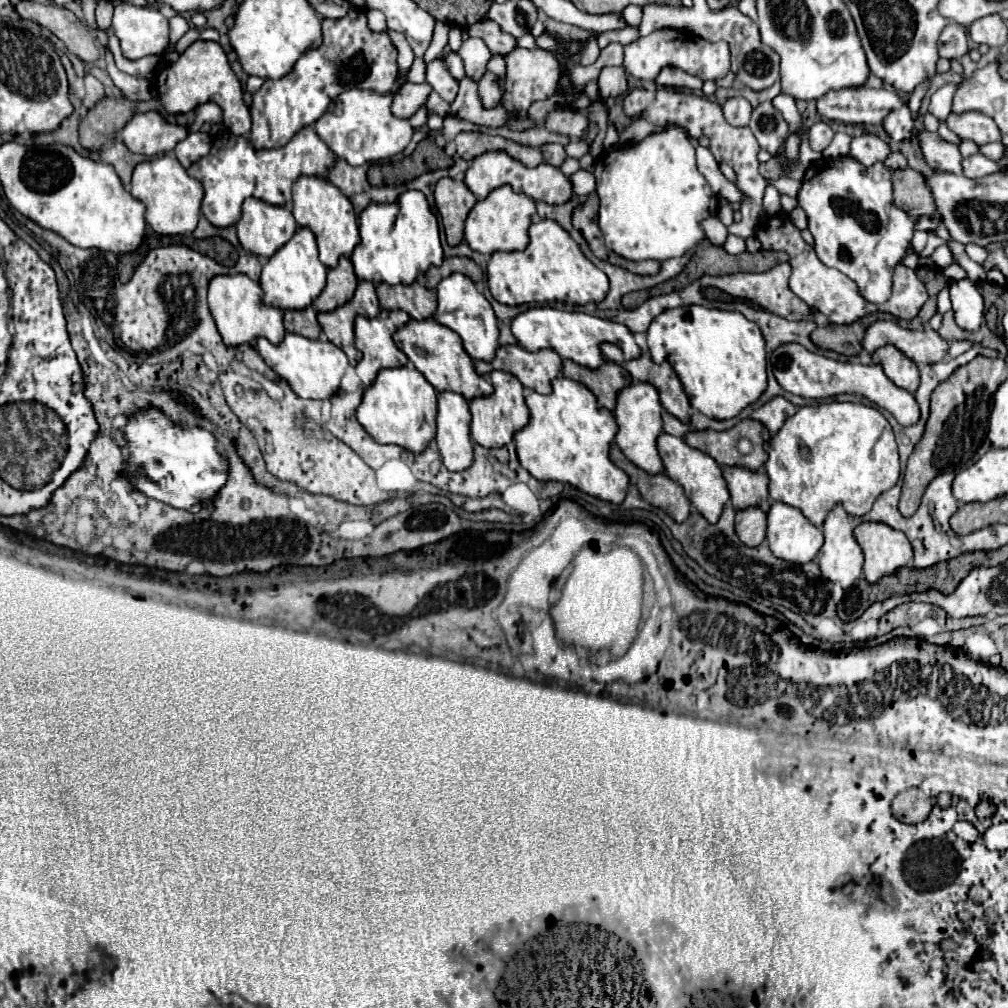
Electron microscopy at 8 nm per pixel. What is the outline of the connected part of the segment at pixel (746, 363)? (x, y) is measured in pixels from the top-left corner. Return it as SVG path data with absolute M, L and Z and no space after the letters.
M702 305L666 309L652 321L646 337L652 361L668 361L678 373L690 405L712 419L736 417L768 387L766 341L760 327L738 311L718 311Z

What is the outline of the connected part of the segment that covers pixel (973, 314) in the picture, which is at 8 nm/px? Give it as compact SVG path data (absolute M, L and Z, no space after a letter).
M970 279L950 283L950 299L956 325L966 331L978 331L984 315L982 295Z

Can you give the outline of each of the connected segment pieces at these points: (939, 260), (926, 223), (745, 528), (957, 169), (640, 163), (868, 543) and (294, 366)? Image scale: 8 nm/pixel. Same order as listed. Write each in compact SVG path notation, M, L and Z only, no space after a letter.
M940 245L940 247L932 253L932 257L934 257L934 261L936 261L938 267L948 267L950 263L954 263L954 255L952 255L952 251L950 251L948 245Z
M934 215L934 217L918 217L916 219L916 229L932 231L936 227L940 227L940 215Z
M742 509L736 513L736 535L748 547L758 547L766 537L766 513L760 509Z
M928 129L918 131L918 145L924 163L934 171L962 173L962 155L958 151L958 145L944 141L938 133L930 133Z
M666 123L664 131L652 133L638 143L604 151L594 161L594 177L596 193L600 197L598 225L604 235L606 247L616 255L632 261L666 261L672 257L682 257L704 239L700 223L706 217L714 215L714 207L718 207L718 199L714 197L712 187L696 167L696 153L690 143L688 131L676 123Z
M860 523L854 537L864 551L864 577L876 583L886 575L894 575L912 561L912 545L902 531L894 531L882 523Z
M288 333L280 345L272 345L264 337L260 337L256 341L256 349L266 365L270 365L270 369L274 369L278 377L282 377L290 385L290 389L304 399L330 399L340 389L340 381L348 367L344 351L330 341L312 341L296 333Z

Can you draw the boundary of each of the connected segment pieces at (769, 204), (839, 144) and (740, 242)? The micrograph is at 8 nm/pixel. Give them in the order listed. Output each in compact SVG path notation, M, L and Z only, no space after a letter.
M768 185L763 196L763 208L769 215L775 215L781 208L781 194L772 185Z
M836 133L830 147L822 151L824 157L844 157L850 153L850 143L852 143L852 135L848 133Z
M728 235L726 243L724 243L724 249L726 249L728 253L744 253L744 251L746 251L746 245L744 245L744 239L742 239L742 237Z

